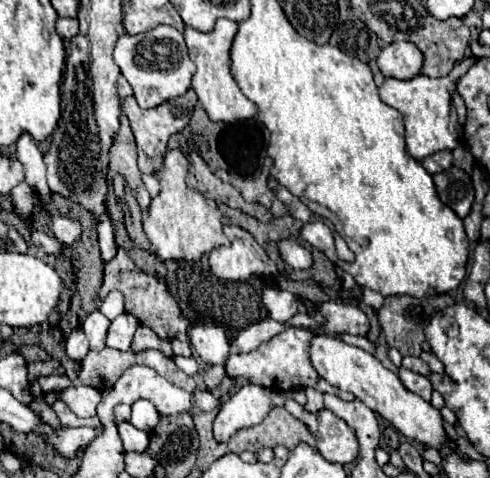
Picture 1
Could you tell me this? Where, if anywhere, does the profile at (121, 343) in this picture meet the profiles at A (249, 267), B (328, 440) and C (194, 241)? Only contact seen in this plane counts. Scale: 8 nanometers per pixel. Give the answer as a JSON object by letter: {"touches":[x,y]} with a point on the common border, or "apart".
{"A":"apart","B":"apart","C":"apart"}

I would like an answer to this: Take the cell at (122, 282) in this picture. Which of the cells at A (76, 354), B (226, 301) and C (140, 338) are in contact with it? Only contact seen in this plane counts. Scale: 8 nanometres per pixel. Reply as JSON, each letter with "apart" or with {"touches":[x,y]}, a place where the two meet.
{"A":"apart","B":{"touches":[176,301]},"C":{"touches":[155,332]}}

